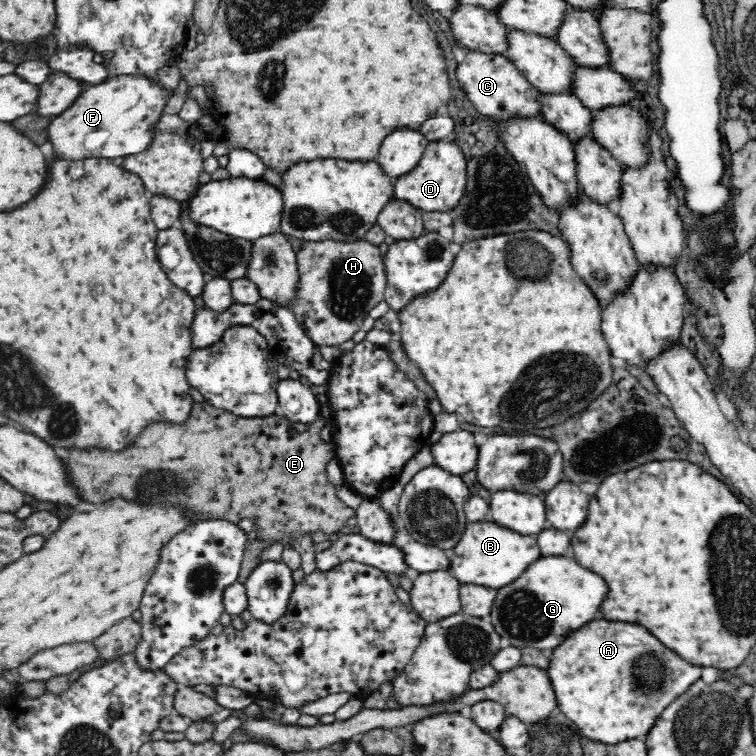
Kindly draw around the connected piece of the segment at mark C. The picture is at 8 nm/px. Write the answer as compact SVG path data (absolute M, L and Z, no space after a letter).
M470 48L464 60L457 64L455 73L467 98L481 114L493 118L512 118L539 112L539 89L504 53L482 52L477 48Z

